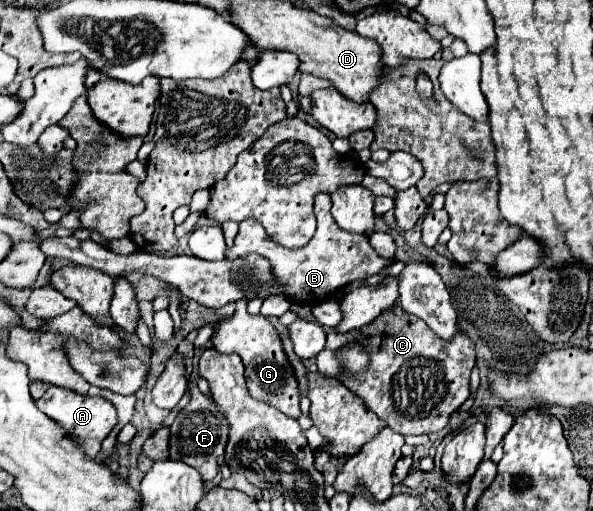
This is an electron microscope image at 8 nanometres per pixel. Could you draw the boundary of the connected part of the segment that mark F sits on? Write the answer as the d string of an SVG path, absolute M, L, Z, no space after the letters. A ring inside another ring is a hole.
M197 386L191 388L191 402L177 414L175 422L171 424L171 438L169 438L169 458L181 460L201 472L205 482L213 480L219 474L219 458L225 452L229 436L229 422L219 412L215 400L211 396L205 396L197 390Z

